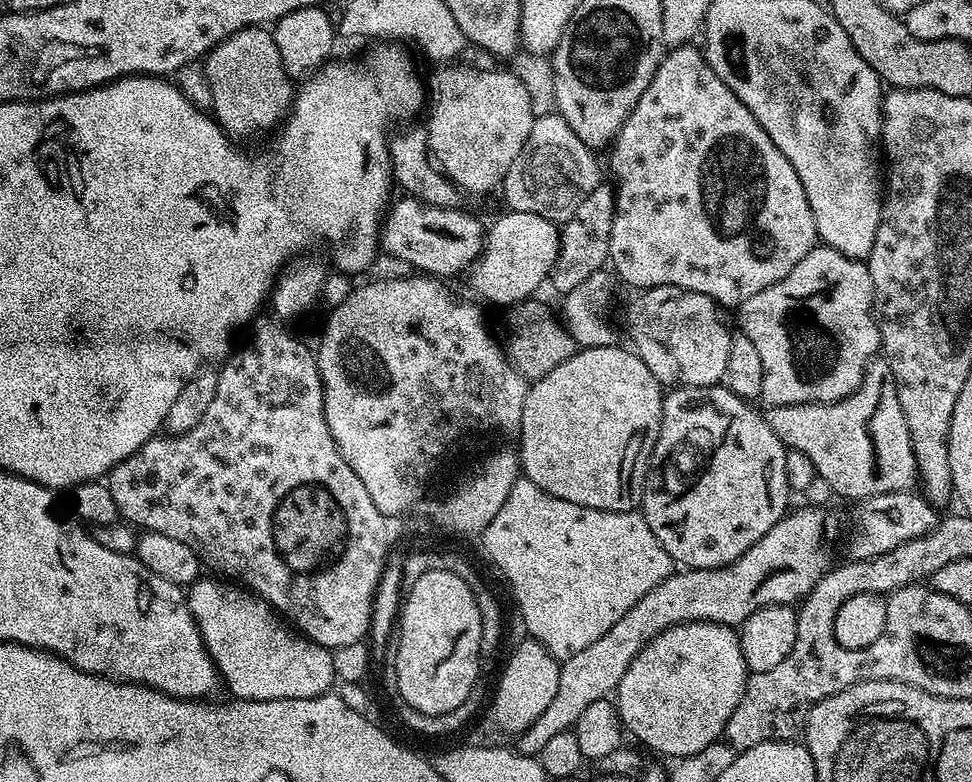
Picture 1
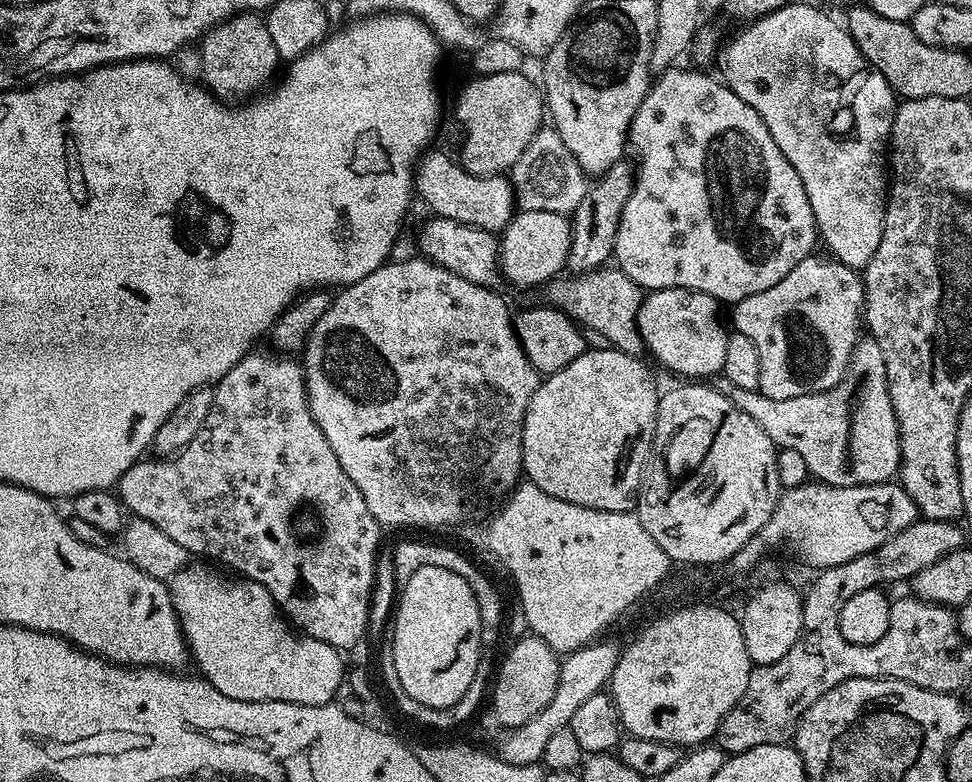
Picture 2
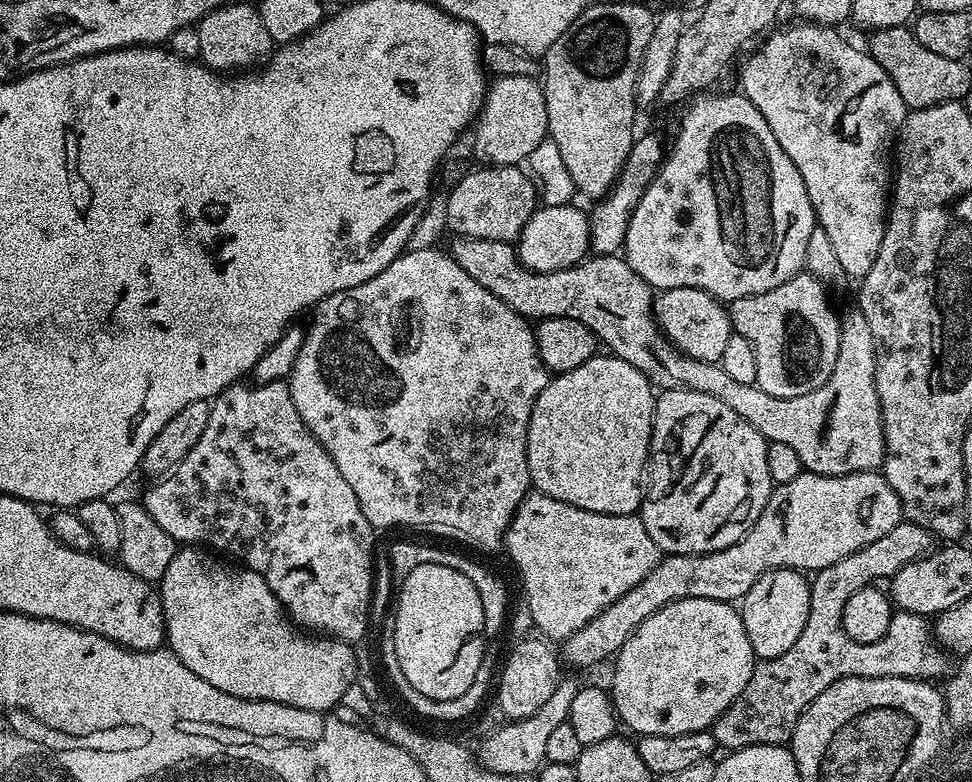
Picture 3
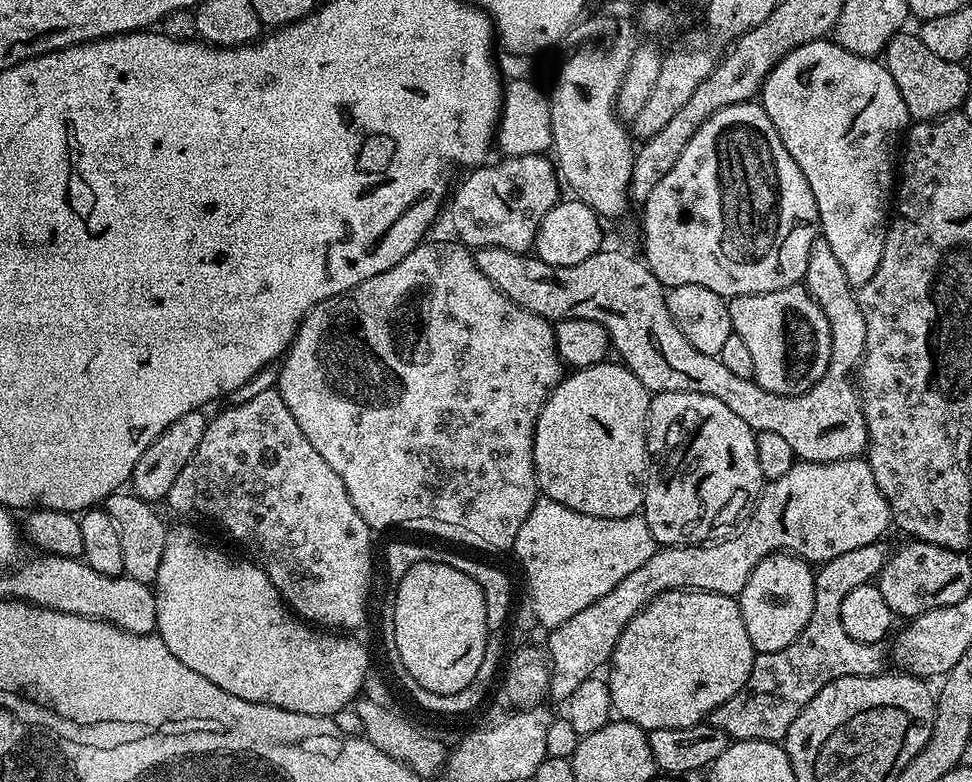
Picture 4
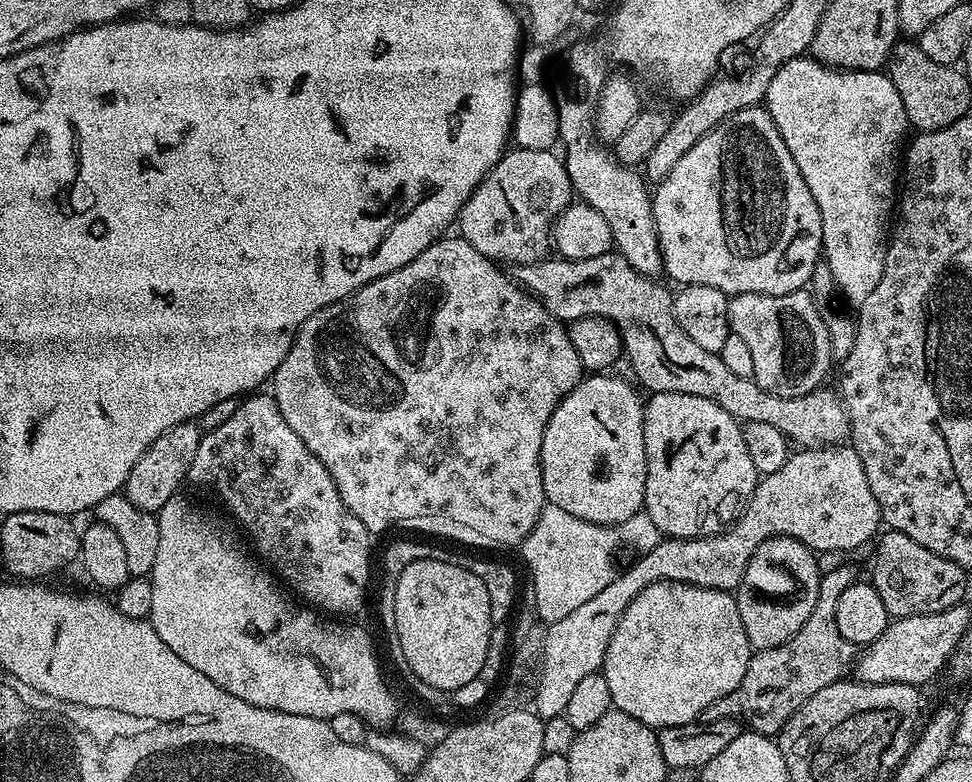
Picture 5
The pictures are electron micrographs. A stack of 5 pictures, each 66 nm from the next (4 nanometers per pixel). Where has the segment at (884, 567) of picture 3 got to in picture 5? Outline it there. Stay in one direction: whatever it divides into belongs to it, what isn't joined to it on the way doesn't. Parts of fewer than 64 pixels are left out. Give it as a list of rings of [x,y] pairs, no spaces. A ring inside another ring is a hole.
[[[843,562],[836,569],[823,573],[820,578],[818,602],[814,602],[814,610],[810,610],[810,618],[802,622],[802,630],[798,630],[798,634],[782,642],[782,646],[753,651],[750,662],[746,666],[746,674],[742,674],[742,682],[738,682],[738,686],[730,690],[726,698],[718,698],[718,702],[711,704],[704,711],[703,719],[710,723],[718,722],[719,719],[739,720],[745,729],[763,736],[775,737],[784,729],[785,722],[794,714],[798,714],[798,710],[806,706],[806,702],[810,702],[810,698],[814,698],[818,690],[826,690],[826,686],[830,686],[835,680],[845,679],[857,659],[858,648],[857,645],[846,642],[842,634],[838,634],[838,618],[834,618],[834,614],[838,611],[838,598],[842,598],[842,590],[857,583],[857,580],[857,569],[852,569],[848,562]]]

